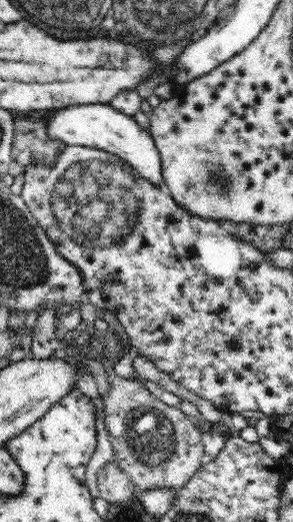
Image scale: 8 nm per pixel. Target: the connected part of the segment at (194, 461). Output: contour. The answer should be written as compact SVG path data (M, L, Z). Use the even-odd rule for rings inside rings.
M103 359L106 367L109 390L102 396L105 407L105 429L113 446L113 458L134 482L136 491L152 488L180 489L200 468L200 458L204 453L201 441L201 430L192 424L187 414L179 410L178 406L169 406L167 403L150 393L143 382L120 377L114 372L113 363Z

